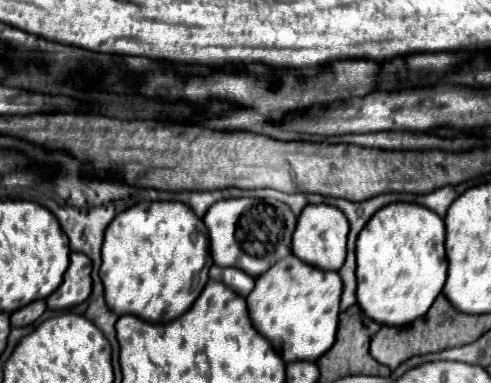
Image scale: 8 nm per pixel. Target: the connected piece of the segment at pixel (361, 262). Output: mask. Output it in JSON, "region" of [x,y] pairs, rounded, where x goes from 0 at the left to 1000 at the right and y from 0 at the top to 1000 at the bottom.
{"region":[[[794,530],[770,546],[725,624],[725,786],[774,849],[831,849],[859,828],[908,734],[904,577],[839,530]]]}

